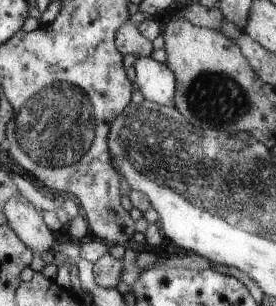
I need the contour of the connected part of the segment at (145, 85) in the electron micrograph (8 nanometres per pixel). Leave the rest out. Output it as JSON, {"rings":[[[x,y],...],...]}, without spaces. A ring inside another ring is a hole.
{"rings":[[[147,56],[137,58],[132,70],[137,88],[145,100],[162,106],[173,106],[177,95],[176,79],[166,64]]]}

